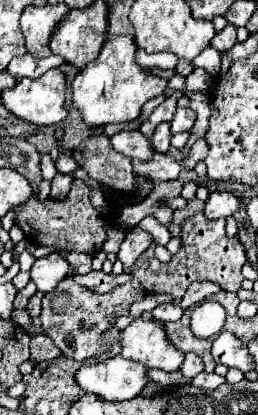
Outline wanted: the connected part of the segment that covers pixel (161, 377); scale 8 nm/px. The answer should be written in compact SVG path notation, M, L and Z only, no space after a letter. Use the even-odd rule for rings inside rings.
M151 370L149 372L149 380L151 382L157 382L161 386L183 386L183 384L189 384L189 380L179 372L163 372L163 370Z

